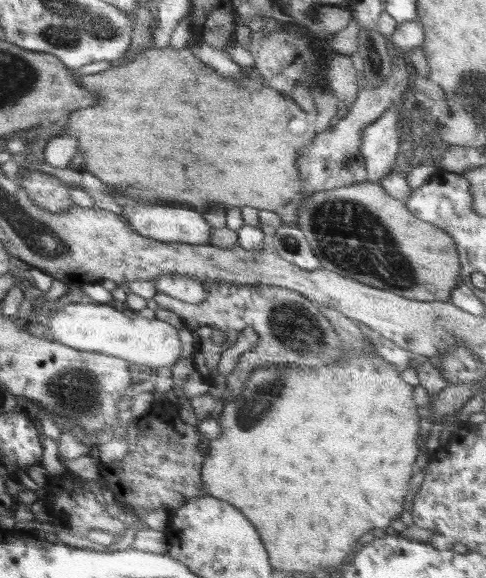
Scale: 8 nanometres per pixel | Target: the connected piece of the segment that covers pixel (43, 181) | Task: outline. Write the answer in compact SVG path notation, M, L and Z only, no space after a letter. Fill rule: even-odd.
M31 170L19 178L22 179L22 188L40 208L60 213L75 205L70 197L68 180L64 177L54 177L39 170Z

